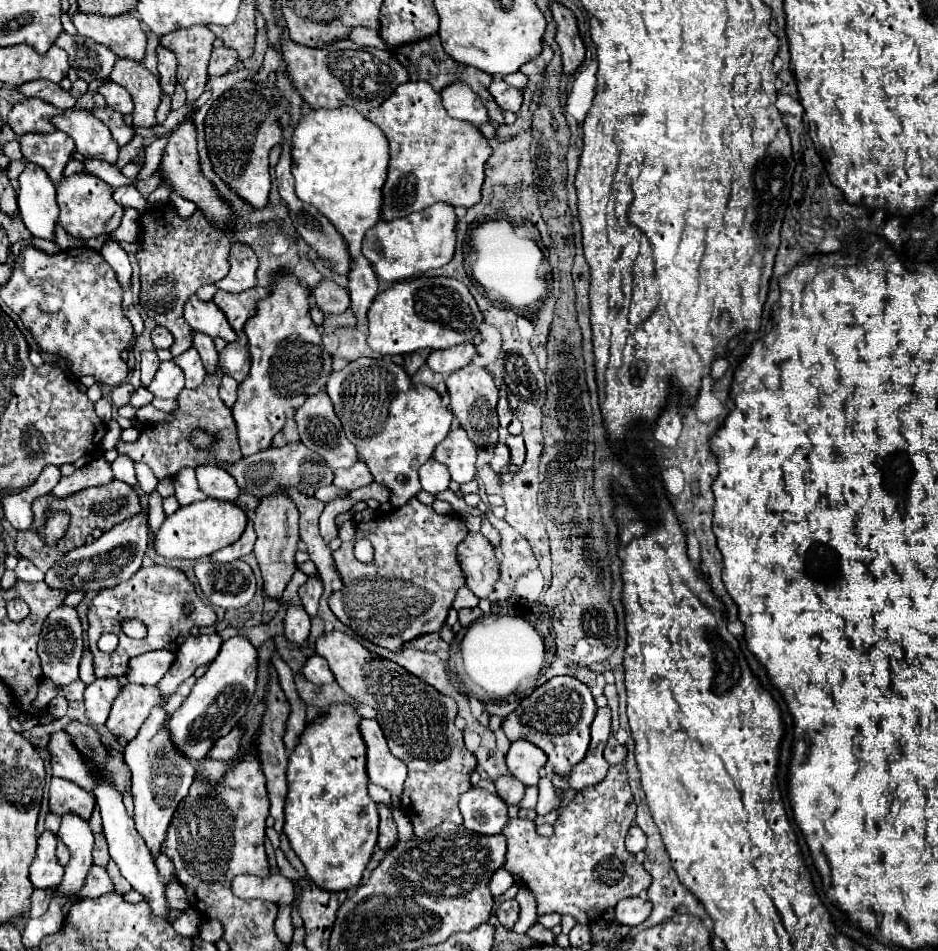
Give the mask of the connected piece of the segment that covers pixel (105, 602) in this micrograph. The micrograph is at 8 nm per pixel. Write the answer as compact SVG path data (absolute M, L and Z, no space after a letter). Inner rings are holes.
M151 565L141 567L129 581L119 583L111 589L103 589L97 597L93 597L89 605L89 647L95 661L95 675L97 677L125 677L129 669L129 659L143 655L147 651L167 649L175 653L185 637L189 637L191 627L211 627L217 623L217 615L211 605L203 603L195 591L195 585L189 581L187 575L181 569L163 567L163 565ZM191 601L195 605L195 611L185 617L183 615L183 603ZM129 619L141 619L147 627L147 635L143 639L131 639L123 633L121 623ZM103 633L115 633L119 637L119 645L113 653L103 653L97 647L97 641Z

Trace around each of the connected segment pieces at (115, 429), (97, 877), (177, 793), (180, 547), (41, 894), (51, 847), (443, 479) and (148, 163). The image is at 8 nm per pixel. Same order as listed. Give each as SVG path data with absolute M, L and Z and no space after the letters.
M111 420L107 424L107 433L101 440L101 442L108 442L108 445L103 444L102 449L108 450L114 448L117 441L120 439L121 431L122 429L119 424L115 420Z
M93 865L93 869L89 871L85 889L81 889L81 893L77 893L77 897L71 903L75 903L81 897L99 897L99 895L105 895L105 893L111 893L113 889L115 887L113 887L113 881L111 881L107 869Z
M159 705L151 709L151 715L143 723L139 735L127 743L125 747L125 761L133 773L133 803L135 803L135 827L141 833L141 837L147 841L153 857L159 853L161 843L165 841L167 825L179 805L179 801L187 795L189 785L195 779L195 767L191 761L177 749L177 745L171 741L171 735L165 727L169 715Z
M219 499L195 501L191 505L179 507L173 515L169 515L163 521L163 525L155 531L153 547L155 553L165 559L201 559L235 543L241 537L245 525L247 525L247 515L235 503Z
M33 891L33 895L31 895L31 911L25 915L25 919L43 915L47 911L47 905L49 905L47 893L45 891Z
M45 831L39 837L37 857L31 863L29 879L37 889L53 889L61 883L61 877L63 877L63 867L59 865L55 855L55 835Z
M429 459L425 465L421 465L419 479L421 479L423 491L427 491L431 495L437 495L441 491L447 491L449 481L451 481L449 471L439 461L433 461L433 459Z
M165 139L161 141L153 141L147 149L145 149L145 165L137 175L137 181L145 181L151 175L155 175L155 171L159 169L159 161L161 161L161 153L165 149Z

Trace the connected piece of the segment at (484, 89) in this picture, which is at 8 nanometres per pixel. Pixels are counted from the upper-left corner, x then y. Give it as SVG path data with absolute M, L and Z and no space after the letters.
M431 35L431 37L425 37L425 39L419 39L419 41L413 41L413 43L405 43L405 45L399 45L395 51L395 57L397 61L401 61L401 65L409 71L409 79L411 81L427 81L437 93L441 93L445 87L453 85L453 83L465 83L467 87L471 87L479 97L481 101L487 105L487 111L489 111L489 117L491 121L495 123L503 123L503 117L501 117L501 107L493 101L491 93L489 93L489 85L491 85L491 75L487 75L485 71L481 69L475 69L471 65L461 65L457 63L453 57L449 57L445 51L443 51L443 45L439 41L439 35Z

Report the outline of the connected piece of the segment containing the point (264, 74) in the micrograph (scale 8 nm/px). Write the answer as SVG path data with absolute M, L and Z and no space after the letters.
M269 46L265 53L263 69L254 76L253 81L263 83L271 72L276 72L281 59L280 53Z

